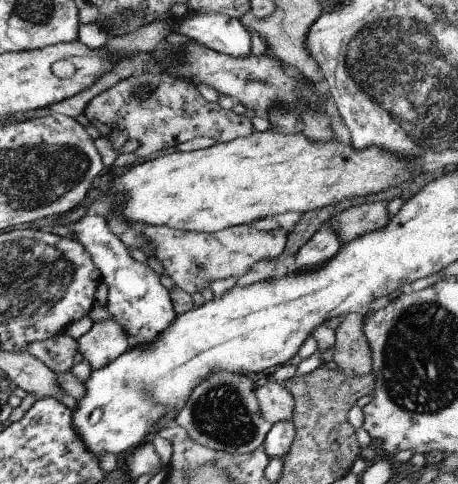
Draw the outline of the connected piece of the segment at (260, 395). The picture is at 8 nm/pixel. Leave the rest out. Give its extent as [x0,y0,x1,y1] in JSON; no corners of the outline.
[254,378,293,424]

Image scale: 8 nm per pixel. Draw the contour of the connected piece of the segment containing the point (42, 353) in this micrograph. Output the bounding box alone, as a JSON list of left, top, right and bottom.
[25,334,78,375]

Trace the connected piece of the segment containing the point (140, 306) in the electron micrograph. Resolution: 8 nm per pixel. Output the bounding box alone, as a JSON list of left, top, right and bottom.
[70,213,175,346]

